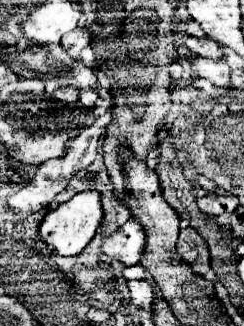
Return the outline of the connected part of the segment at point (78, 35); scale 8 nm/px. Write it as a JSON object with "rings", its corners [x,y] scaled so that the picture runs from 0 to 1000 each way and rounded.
{"rings":[[[316,83],[307,95],[291,95],[258,113],[258,144],[283,156],[291,175],[324,175],[332,150],[348,150],[365,138],[373,138],[373,101],[348,83]]]}

